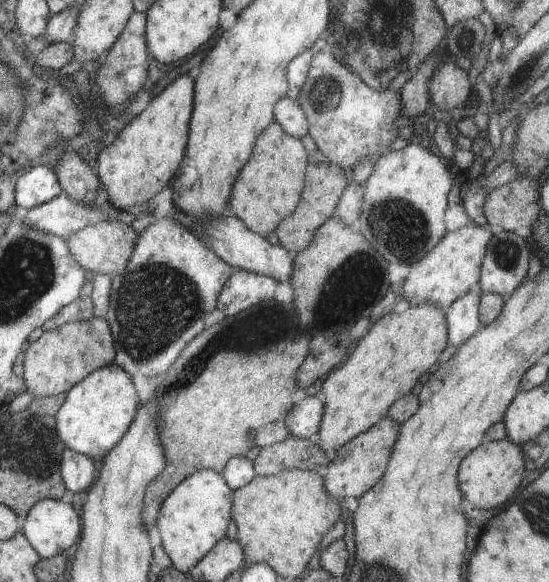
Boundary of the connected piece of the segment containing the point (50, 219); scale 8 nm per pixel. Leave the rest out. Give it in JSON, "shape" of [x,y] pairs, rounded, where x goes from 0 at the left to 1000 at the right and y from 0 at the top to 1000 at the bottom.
{"shape":[[[117,328],[95,344],[55,359],[44,375],[44,381],[60,393],[80,397],[82,400],[102,404],[104,407],[122,411],[151,388],[169,387],[179,380],[195,378],[193,364],[186,364],[180,351],[155,352],[135,347]]]}

